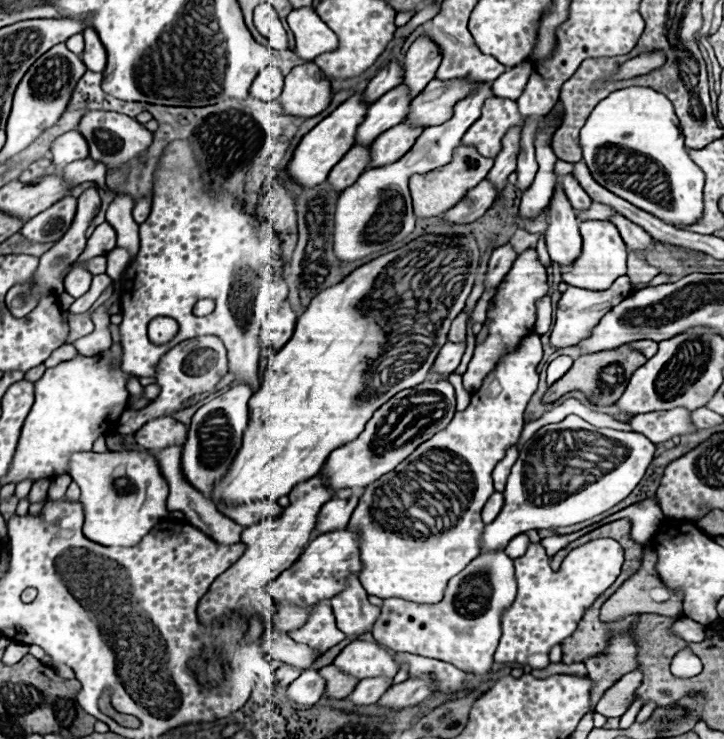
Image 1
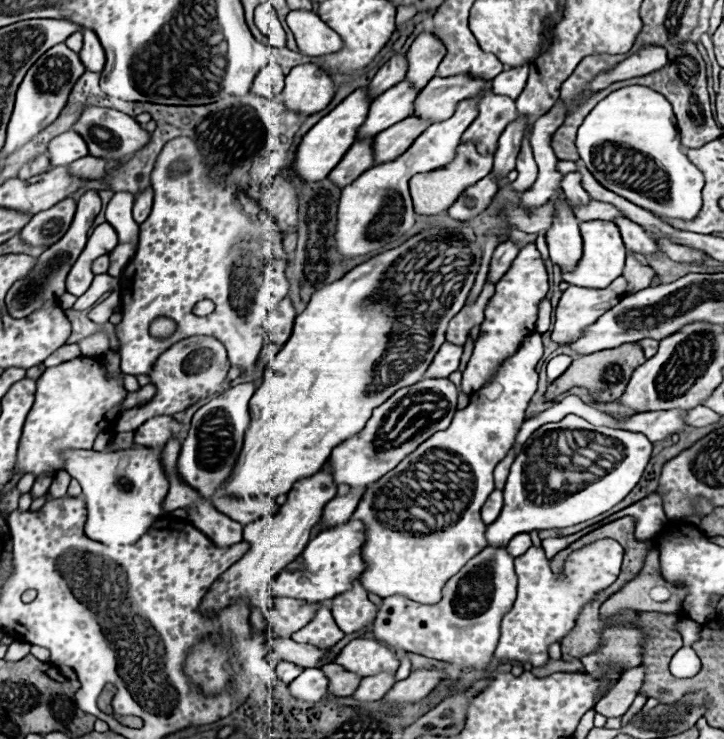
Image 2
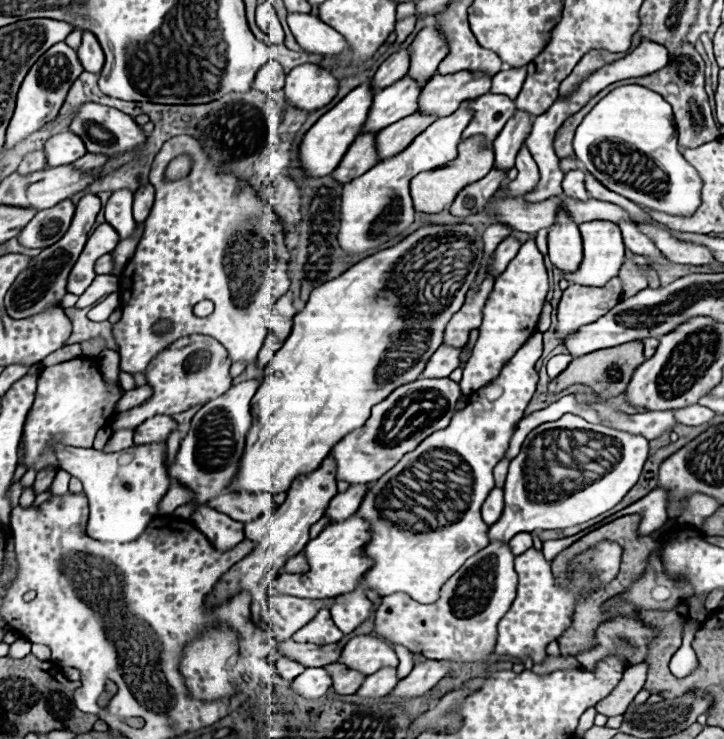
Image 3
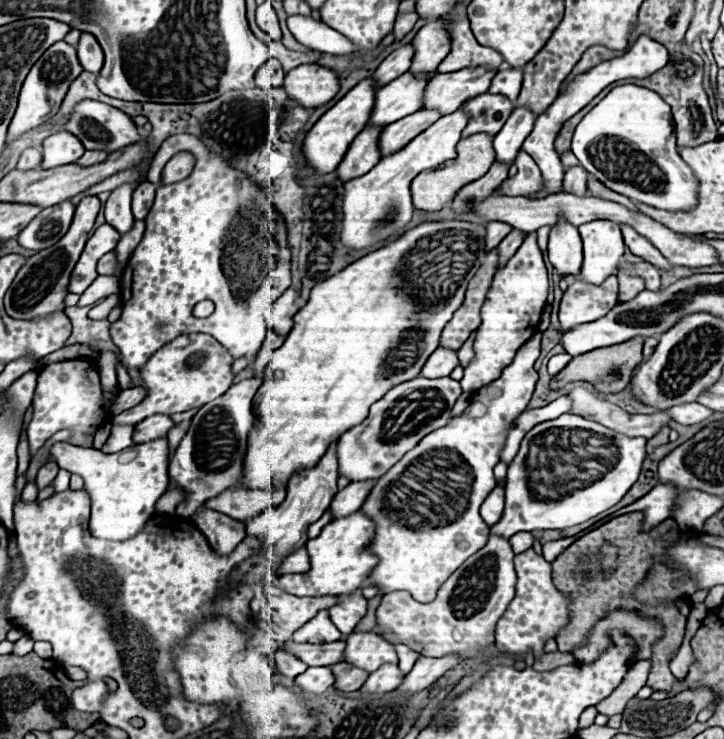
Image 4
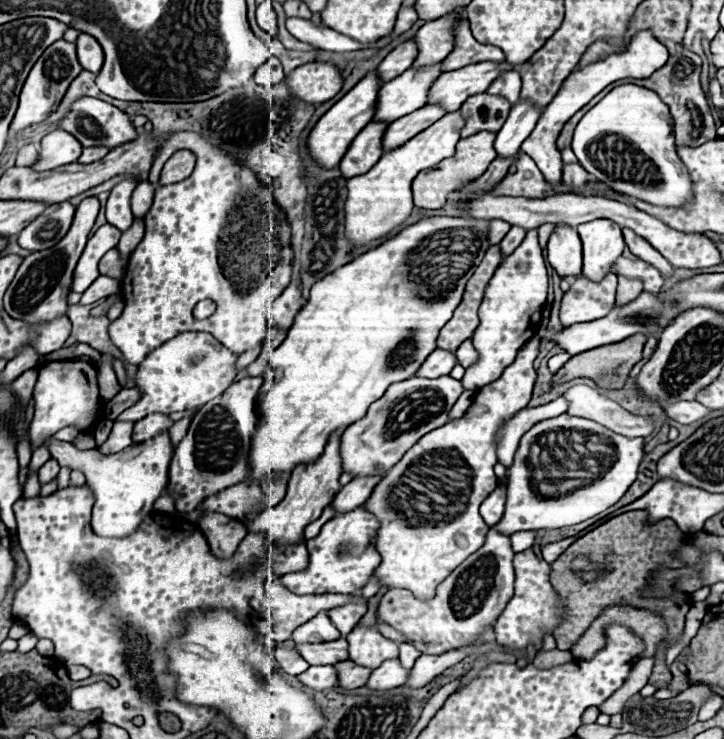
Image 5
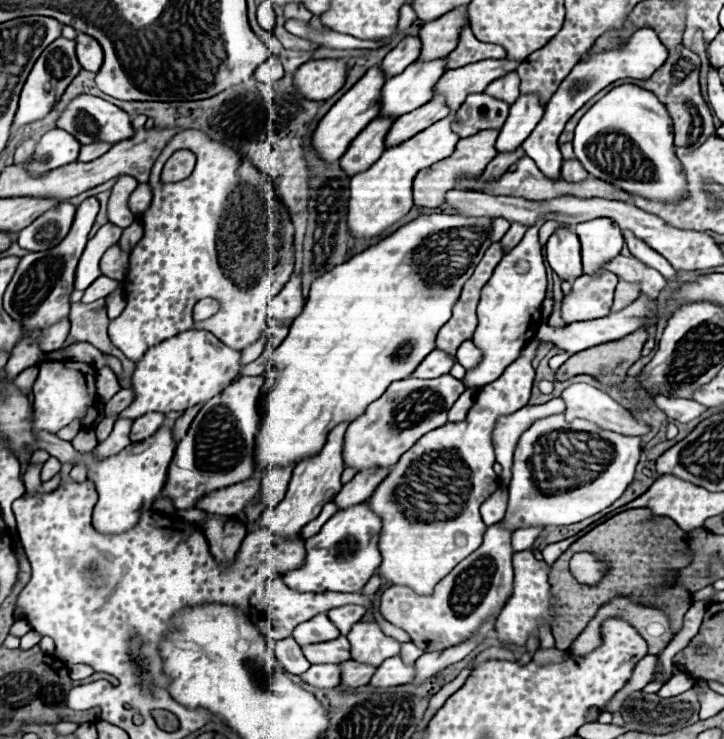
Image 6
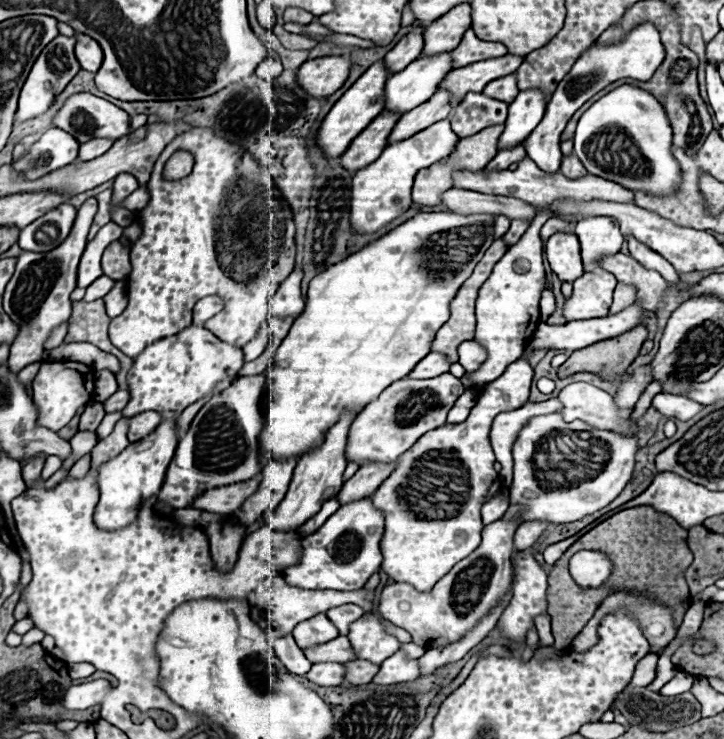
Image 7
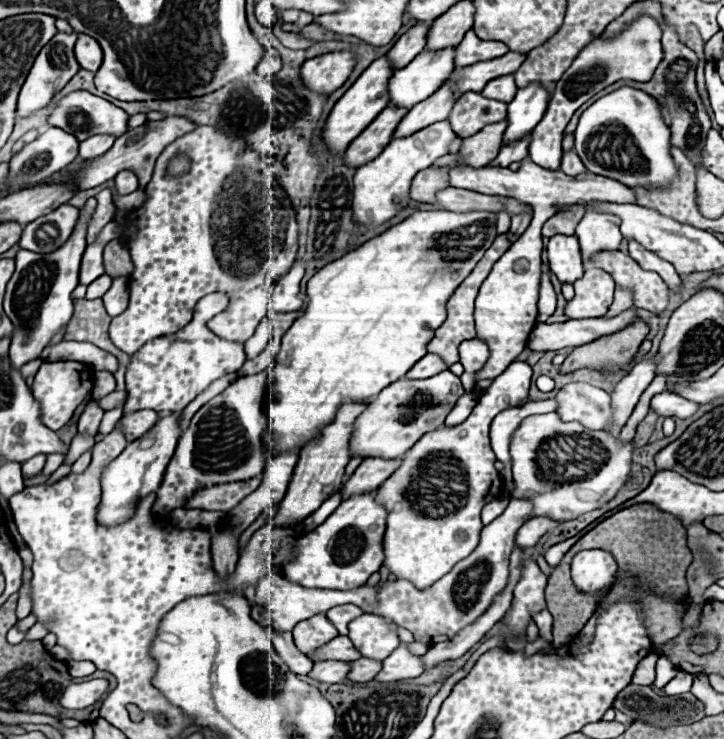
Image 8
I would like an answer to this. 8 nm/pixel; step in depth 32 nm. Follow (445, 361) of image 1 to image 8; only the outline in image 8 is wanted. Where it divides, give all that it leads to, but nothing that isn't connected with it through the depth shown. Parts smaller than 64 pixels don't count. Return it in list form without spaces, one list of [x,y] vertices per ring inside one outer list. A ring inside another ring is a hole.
[[[426,354],[426,358],[420,358],[404,378],[422,380],[422,378],[430,378],[442,370],[448,370],[448,366],[442,362],[442,358],[436,354]]]

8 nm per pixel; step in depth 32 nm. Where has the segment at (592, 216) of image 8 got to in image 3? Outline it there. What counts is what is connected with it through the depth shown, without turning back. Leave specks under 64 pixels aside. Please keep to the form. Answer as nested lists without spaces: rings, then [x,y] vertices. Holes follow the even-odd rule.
[[[592,220],[592,222],[580,224],[578,228],[580,228],[580,234],[584,240],[584,260],[582,260],[578,272],[564,274],[564,278],[570,282],[576,282],[576,284],[584,284],[584,286],[604,286],[610,278],[618,276],[620,266],[624,262],[624,242],[622,242],[618,224],[608,222],[608,220]]]

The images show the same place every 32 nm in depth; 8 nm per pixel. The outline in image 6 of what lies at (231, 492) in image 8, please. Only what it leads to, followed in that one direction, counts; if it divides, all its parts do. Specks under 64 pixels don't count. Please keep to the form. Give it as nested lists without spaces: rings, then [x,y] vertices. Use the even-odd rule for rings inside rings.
[[[250,478],[246,482],[238,482],[238,486],[226,486],[226,490],[214,490],[214,494],[206,494],[196,502],[198,510],[222,516],[236,516],[240,514],[246,504],[258,496],[262,478]]]

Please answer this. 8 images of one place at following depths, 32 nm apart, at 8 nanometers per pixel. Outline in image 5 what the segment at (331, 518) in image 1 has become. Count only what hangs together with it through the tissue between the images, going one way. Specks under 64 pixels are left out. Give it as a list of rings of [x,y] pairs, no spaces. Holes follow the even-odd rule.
[[[376,474],[374,478],[354,478],[352,482],[348,482],[348,484],[334,496],[334,500],[332,500],[334,510],[336,510],[338,514],[342,514],[342,512],[346,512],[346,510],[354,510],[354,508],[362,506],[362,504],[370,498],[374,486],[382,480],[382,476],[384,476],[384,474]]]

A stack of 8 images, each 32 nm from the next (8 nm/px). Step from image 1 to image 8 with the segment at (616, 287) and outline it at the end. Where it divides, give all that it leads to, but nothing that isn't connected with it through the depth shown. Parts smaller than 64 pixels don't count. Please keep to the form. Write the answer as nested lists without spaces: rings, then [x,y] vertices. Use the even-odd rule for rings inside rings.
[[[598,268],[586,270],[584,276],[574,282],[574,290],[576,296],[566,304],[566,316],[574,320],[604,316],[614,300],[614,280]]]

